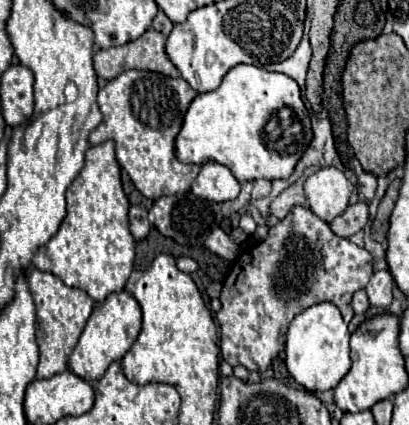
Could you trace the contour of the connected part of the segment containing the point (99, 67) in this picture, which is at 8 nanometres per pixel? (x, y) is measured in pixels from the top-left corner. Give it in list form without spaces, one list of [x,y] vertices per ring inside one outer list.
[[[148,28],[138,40],[132,40],[124,46],[98,50],[94,54],[94,70],[100,78],[106,80],[116,78],[120,72],[130,68],[152,70],[170,78],[180,78],[180,72],[164,52],[164,44],[166,36],[154,28]]]

